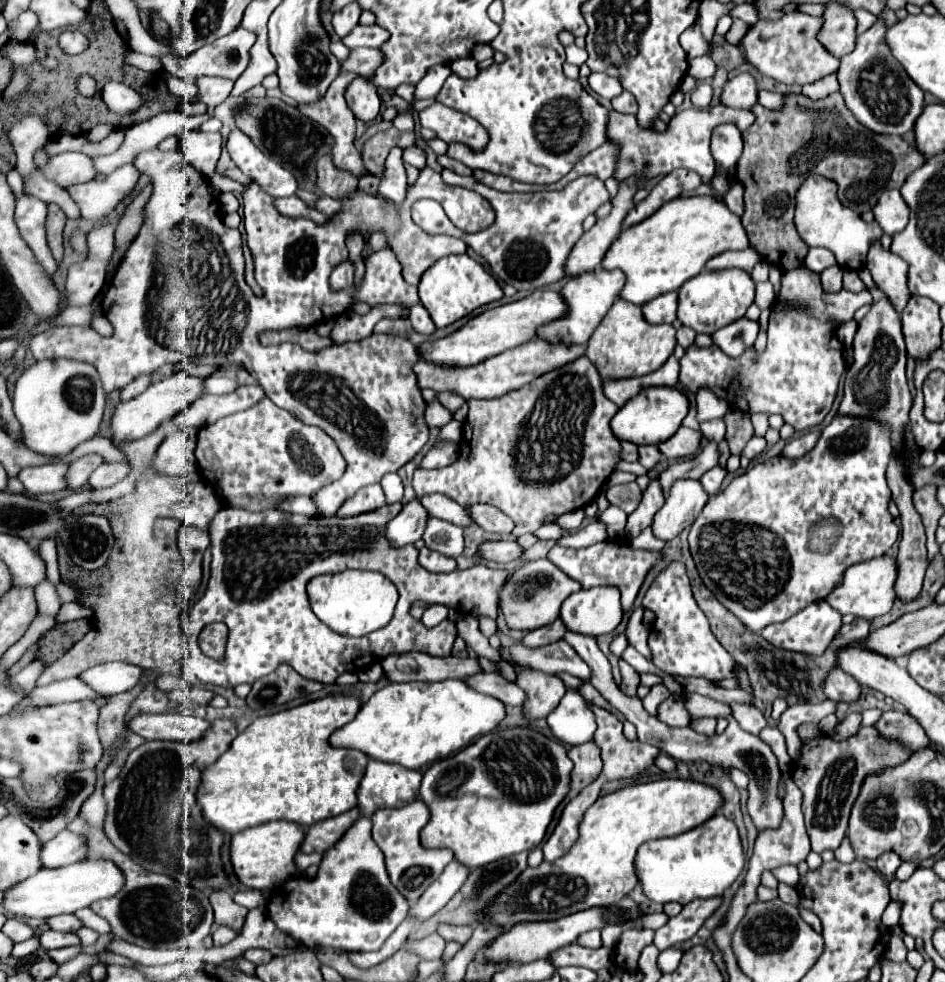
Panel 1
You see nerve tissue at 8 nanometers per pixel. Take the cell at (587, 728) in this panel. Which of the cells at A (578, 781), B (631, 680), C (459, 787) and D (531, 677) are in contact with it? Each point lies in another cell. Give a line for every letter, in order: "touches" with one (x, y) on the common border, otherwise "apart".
A: touches (582, 743)
B: apart
C: touches (558, 740)
D: touches (558, 703)

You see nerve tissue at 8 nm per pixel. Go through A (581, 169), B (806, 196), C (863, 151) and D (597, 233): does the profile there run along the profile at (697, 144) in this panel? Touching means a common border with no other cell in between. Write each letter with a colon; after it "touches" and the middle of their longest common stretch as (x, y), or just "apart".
A: touches (615, 156)
B: apart
C: touches (754, 120)
D: touches (629, 180)

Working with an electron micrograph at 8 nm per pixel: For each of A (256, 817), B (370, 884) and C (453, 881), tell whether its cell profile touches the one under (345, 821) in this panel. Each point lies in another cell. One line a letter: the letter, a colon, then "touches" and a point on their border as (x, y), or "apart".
A: touches (330, 817)
B: touches (344, 834)
C: apart

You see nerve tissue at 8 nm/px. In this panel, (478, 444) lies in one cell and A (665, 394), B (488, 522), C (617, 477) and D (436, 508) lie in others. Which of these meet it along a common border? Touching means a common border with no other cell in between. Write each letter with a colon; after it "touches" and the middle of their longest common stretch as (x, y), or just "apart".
A: touches (612, 428)
B: touches (498, 509)
C: touches (608, 476)
D: touches (444, 495)

